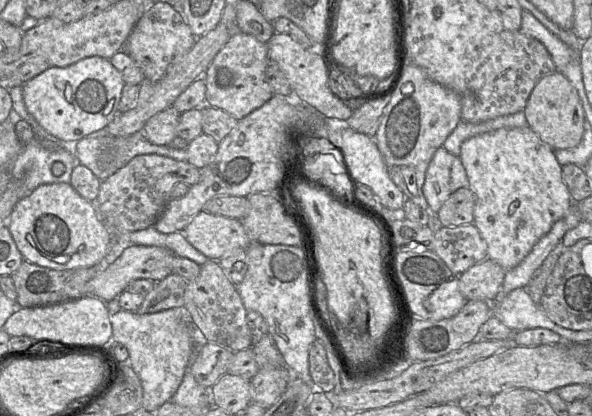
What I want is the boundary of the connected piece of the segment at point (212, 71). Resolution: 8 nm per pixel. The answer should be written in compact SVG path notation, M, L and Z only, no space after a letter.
M241 31L232 32L204 73L205 105L220 108L238 121L260 108L274 95L265 80L265 69L268 63L267 43L262 43L252 35Z

